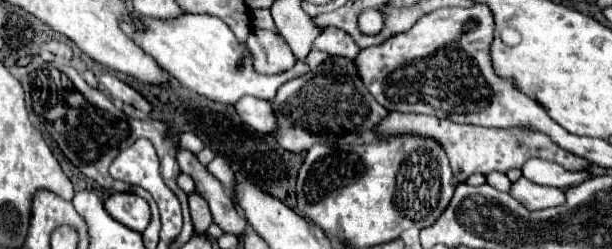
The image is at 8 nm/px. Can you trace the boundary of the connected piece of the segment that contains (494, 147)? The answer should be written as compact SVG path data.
M389 113L387 117L383 117L383 121L377 127L379 137L403 135L403 133L423 135L423 137L435 139L445 149L445 153L451 161L453 175L459 181L465 181L473 173L485 175L491 171L503 171L505 173L511 167L521 169L523 163L531 157L539 157L539 159L559 163L569 171L583 171L589 165L589 161L557 147L547 135L529 133L529 131L521 131L521 129L485 129L485 127L475 127L475 125L459 125L459 123L453 123L447 119L437 119L433 115L415 115L415 113Z

